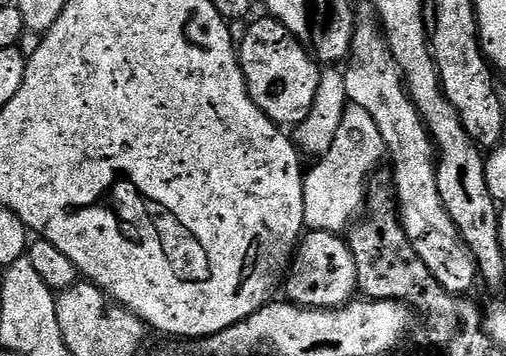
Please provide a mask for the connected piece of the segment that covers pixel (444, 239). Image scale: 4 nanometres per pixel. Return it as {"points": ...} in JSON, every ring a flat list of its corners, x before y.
{"points":[[368,16,356,18,351,60,343,69,348,104,363,107,363,111,367,111,371,119,375,119,379,135,383,135,388,160,393,160,391,185,392,188,397,188,395,201,399,206,401,226,405,229,411,247,415,247,427,271,431,271,433,278,446,291,458,295,468,294,468,289,479,281,477,259,461,237,447,207,443,207,443,195,439,195,437,182,437,157,429,128,425,126,425,120,409,97,401,68,397,66,395,55,389,50,389,42,385,39,378,18]]}

